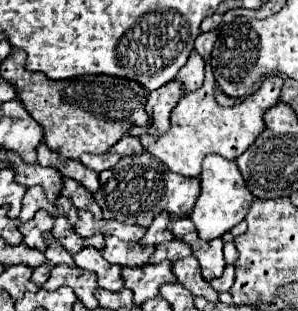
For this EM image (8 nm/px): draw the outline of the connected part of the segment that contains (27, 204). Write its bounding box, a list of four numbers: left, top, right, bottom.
[18,188,60,222]

